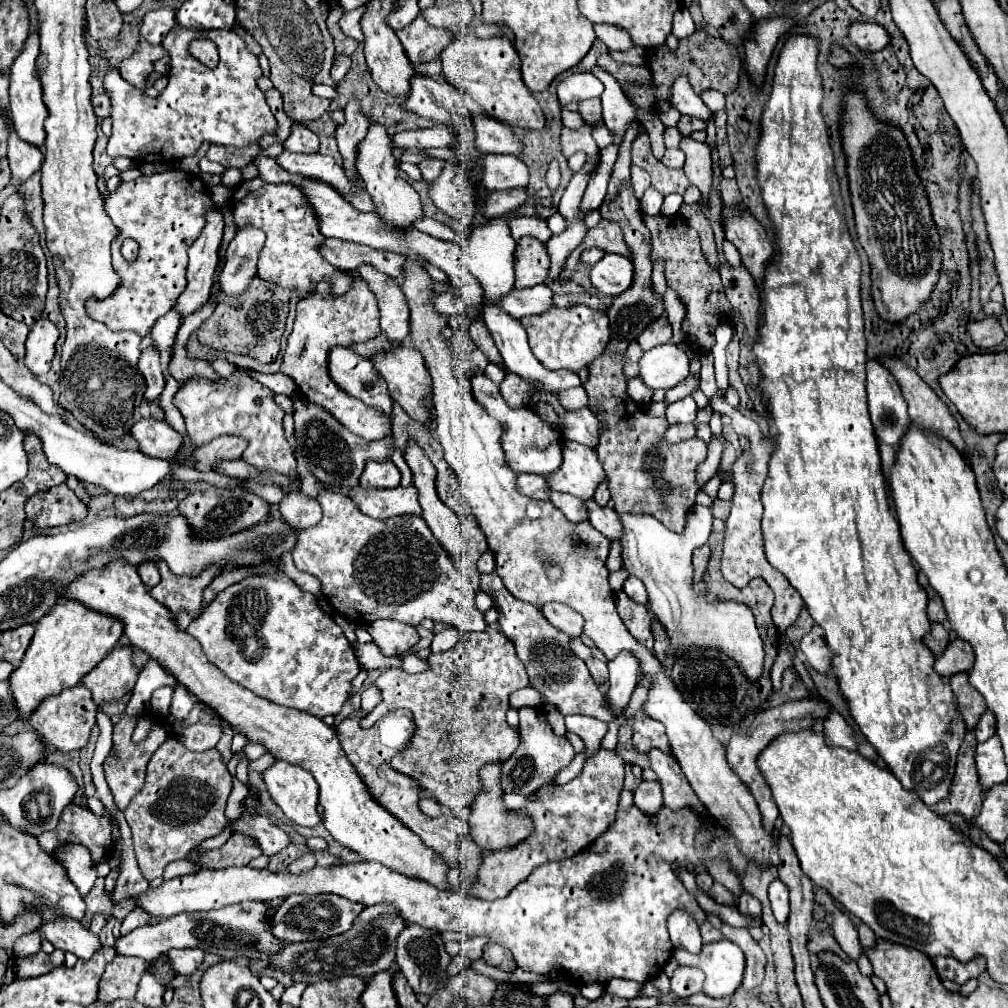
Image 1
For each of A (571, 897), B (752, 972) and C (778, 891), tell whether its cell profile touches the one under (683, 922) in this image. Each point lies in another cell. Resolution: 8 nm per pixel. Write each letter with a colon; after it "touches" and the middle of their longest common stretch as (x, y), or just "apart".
A: touches (670, 915)
B: apart
C: apart

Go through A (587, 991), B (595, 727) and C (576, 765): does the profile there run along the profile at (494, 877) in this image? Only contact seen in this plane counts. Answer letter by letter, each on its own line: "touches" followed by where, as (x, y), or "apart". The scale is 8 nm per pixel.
A: apart
B: touches (594, 754)
C: touches (572, 778)

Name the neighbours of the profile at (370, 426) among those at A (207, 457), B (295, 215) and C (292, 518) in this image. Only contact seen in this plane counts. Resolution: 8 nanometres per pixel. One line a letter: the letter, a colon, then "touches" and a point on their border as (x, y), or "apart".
A: apart
B: touches (330, 288)
C: apart

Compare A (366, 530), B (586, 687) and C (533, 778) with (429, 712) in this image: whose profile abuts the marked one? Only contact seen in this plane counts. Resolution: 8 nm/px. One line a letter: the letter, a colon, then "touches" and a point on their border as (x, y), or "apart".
A: touches (476, 631)
B: touches (515, 653)
C: touches (515, 749)

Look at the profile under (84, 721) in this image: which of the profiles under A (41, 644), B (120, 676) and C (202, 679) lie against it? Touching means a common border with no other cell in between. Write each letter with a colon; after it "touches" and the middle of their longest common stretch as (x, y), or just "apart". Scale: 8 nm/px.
A: touches (51, 695)
B: touches (90, 691)
C: apart

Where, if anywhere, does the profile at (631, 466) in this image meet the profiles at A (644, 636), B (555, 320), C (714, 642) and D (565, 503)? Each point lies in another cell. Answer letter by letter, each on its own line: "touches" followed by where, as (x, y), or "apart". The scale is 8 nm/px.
A: apart
B: touches (595, 359)
C: touches (662, 522)
D: apart

